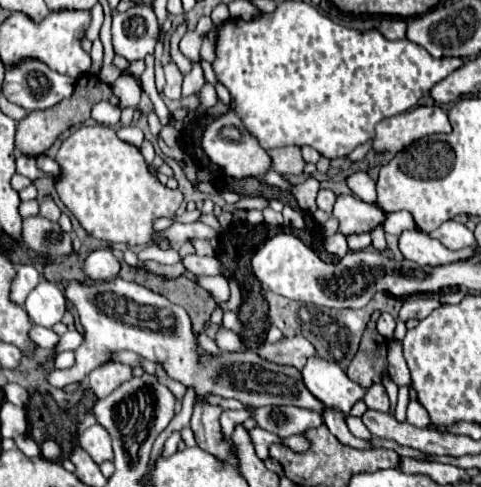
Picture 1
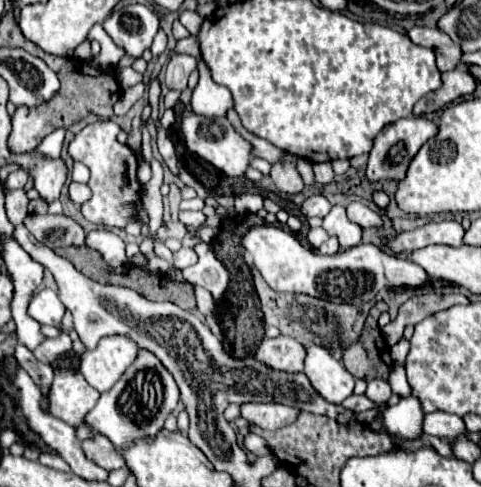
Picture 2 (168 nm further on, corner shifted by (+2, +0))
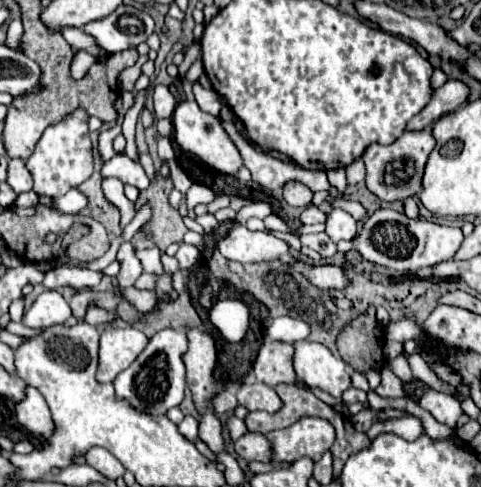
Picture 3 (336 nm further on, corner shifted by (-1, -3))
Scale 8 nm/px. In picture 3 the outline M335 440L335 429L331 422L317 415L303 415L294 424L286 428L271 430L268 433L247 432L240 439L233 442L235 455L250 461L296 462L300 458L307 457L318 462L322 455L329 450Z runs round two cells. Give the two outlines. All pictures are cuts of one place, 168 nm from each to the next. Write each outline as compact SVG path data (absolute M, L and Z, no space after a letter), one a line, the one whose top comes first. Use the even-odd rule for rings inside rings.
M303 415L286 428L265 433L270 441L272 457L269 463L296 462L307 457L318 462L335 440L331 422L317 415Z
M247 432L240 439L233 442L235 455L250 461L269 461L272 457L270 441L263 433Z

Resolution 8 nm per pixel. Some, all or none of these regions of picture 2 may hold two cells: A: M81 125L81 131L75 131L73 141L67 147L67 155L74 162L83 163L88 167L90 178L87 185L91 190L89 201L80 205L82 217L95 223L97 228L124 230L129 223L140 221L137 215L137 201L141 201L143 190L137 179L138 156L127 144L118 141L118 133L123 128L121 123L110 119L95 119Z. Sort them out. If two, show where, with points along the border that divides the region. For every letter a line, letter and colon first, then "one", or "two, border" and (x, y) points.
A: one

